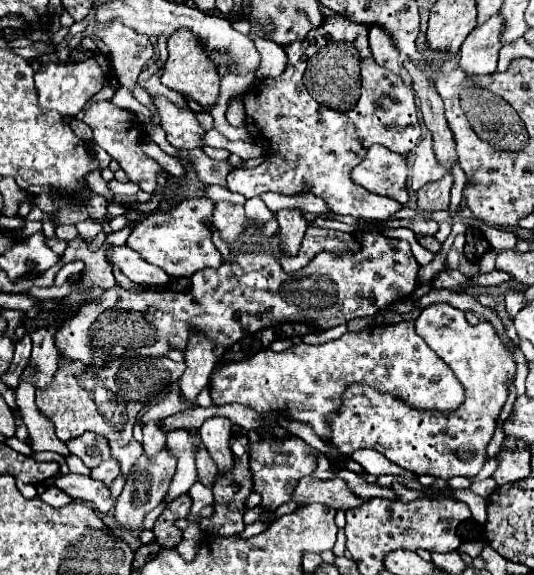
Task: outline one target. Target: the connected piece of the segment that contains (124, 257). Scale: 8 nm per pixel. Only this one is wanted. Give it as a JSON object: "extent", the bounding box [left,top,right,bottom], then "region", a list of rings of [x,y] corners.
{"extent":[108,246,170,288],"region":[[[110,246],[108,258],[114,266],[122,270],[124,276],[128,276],[138,286],[164,288],[170,282],[170,276],[164,270],[154,264],[148,264],[144,258],[140,258],[140,254],[136,254],[128,246]]]}

